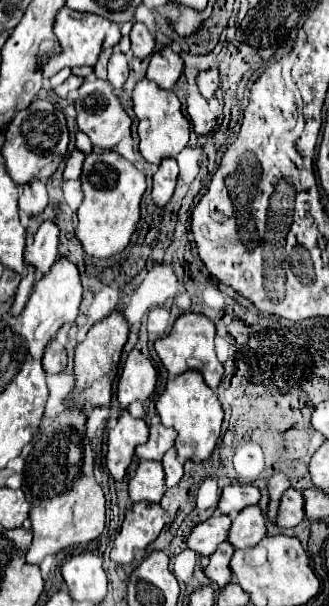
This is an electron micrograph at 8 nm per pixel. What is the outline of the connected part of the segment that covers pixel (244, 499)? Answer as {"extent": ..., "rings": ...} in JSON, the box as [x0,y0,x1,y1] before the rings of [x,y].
{"extent":[219,485,261,515],"rings":[[[229,485],[223,489],[221,493],[221,501],[219,501],[219,511],[227,513],[227,515],[235,515],[241,509],[249,507],[249,505],[257,505],[261,497],[261,491],[255,485]]]}

